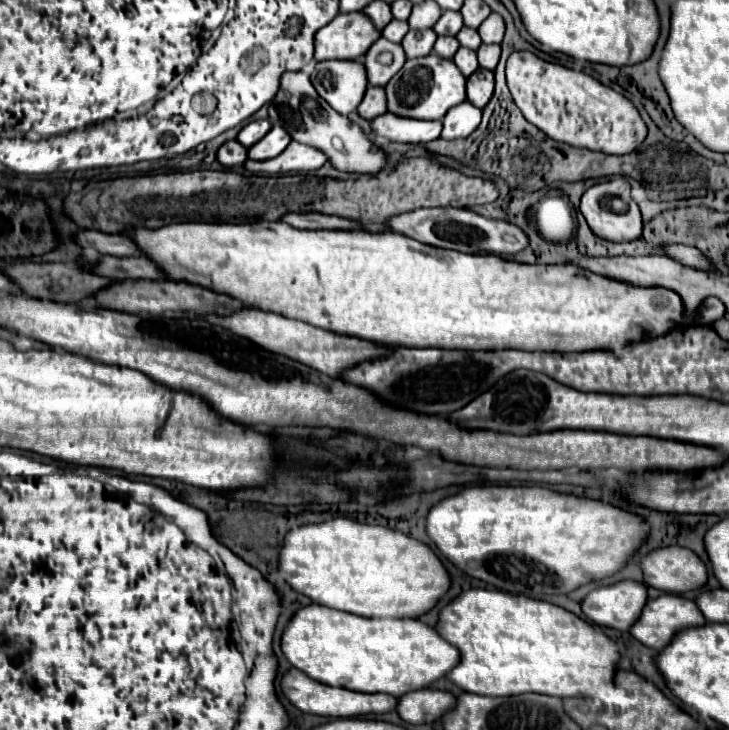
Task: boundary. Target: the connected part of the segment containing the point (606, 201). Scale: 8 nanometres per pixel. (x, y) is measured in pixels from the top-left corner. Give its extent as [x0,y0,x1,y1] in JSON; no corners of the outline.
[580,176,642,242]

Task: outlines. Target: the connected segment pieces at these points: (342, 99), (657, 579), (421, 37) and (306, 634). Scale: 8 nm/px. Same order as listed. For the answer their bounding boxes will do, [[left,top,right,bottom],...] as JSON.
[[310,60,368,116],[642,546,706,592],[404,28,436,58],[282,604,460,696]]

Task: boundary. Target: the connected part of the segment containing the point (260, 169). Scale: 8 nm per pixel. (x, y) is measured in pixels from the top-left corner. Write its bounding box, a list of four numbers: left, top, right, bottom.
[244,142,326,174]

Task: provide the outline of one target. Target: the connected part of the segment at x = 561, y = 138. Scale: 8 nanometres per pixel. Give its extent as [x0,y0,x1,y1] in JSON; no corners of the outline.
[506,50,648,156]

